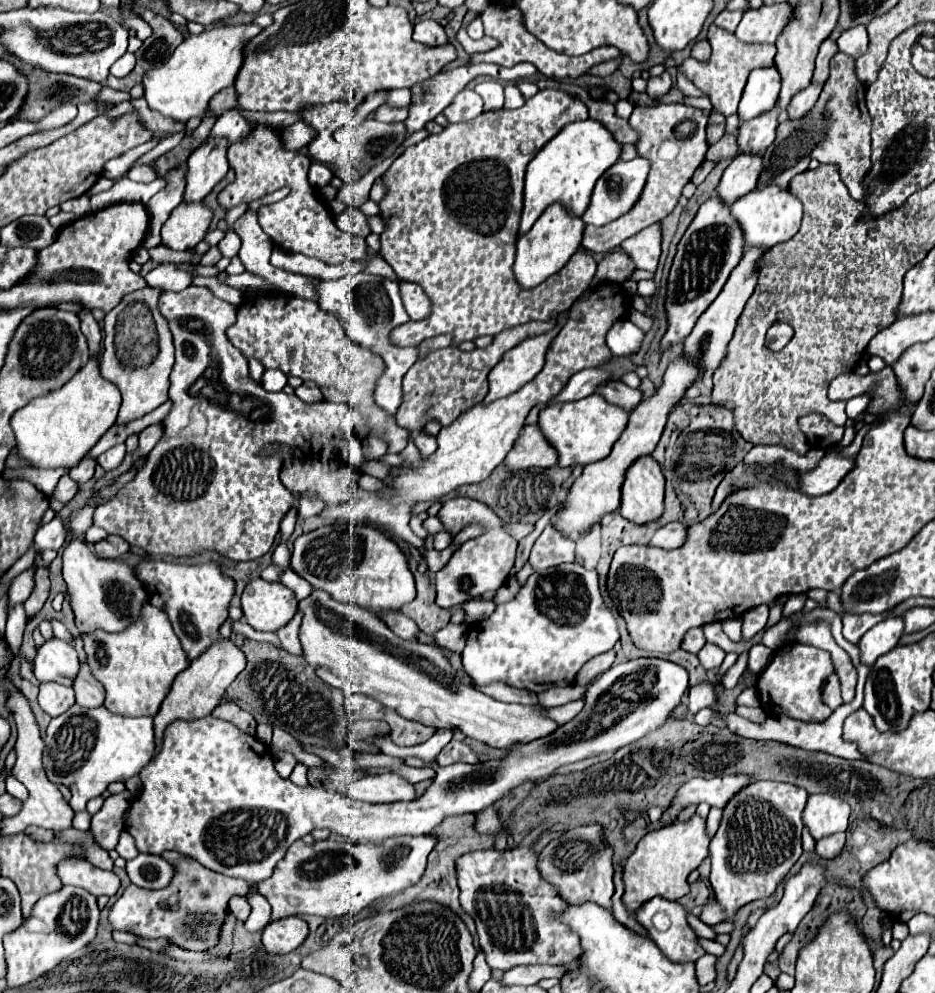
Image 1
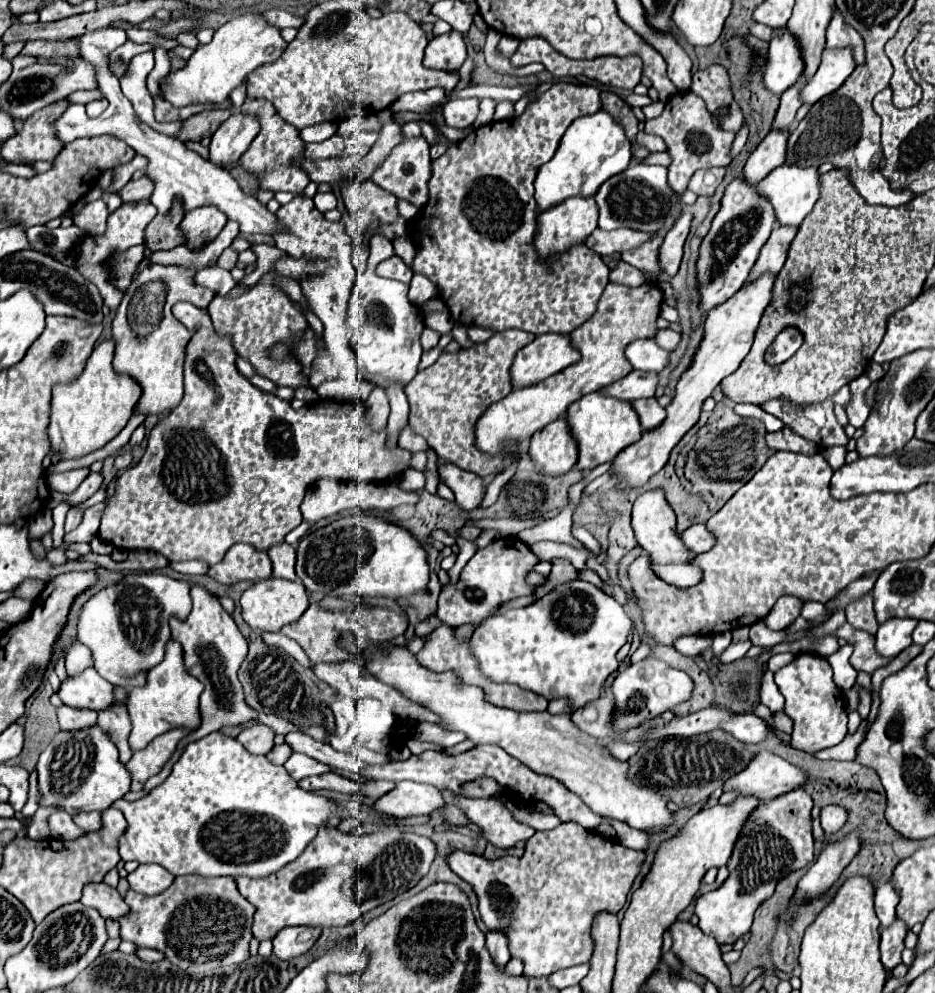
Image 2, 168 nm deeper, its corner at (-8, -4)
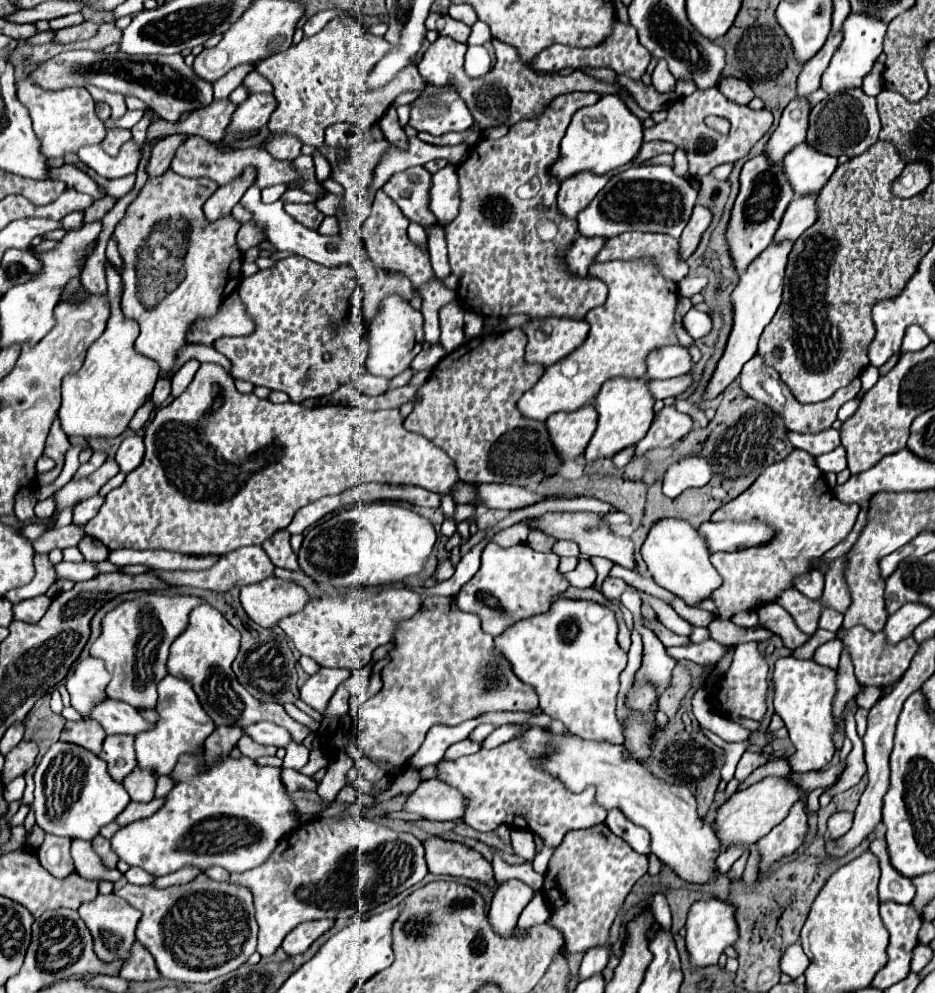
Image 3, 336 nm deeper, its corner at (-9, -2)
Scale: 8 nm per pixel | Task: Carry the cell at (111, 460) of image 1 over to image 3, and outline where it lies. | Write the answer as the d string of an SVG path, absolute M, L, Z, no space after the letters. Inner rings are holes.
M131 435L131 437L123 439L123 443L119 445L115 461L119 463L123 473L129 473L129 471L133 471L141 463L143 453L145 453L143 439L139 435Z

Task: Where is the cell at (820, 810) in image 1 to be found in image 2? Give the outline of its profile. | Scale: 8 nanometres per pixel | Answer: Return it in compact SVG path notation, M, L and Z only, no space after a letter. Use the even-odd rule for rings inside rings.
M828 805L828 807L822 809L820 819L822 819L822 829L826 833L836 833L846 823L846 811L836 807L836 805Z

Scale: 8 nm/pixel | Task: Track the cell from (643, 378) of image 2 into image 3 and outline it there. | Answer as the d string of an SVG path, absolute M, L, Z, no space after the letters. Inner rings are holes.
M679 375L679 377L663 379L663 381L649 379L647 387L655 399L667 399L667 397L677 397L679 393L683 393L689 387L689 383L691 379L687 375Z

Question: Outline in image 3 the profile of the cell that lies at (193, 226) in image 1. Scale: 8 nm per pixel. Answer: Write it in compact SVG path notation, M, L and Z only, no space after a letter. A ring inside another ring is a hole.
M247 169L243 173L241 179L229 183L229 185L223 185L219 187L203 205L203 213L205 213L205 219L207 221L217 221L225 215L231 213L231 209L239 203L241 195L249 189L249 185L253 183L255 175L253 175L253 169Z

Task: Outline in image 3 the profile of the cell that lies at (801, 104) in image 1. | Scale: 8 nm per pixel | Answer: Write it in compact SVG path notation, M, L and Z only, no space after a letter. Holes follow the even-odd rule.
M851 13L849 19L845 21L845 25L843 25L841 47L837 47L837 53L833 53L833 59L831 59L829 67L825 69L825 73L821 77L821 89L827 91L827 93L835 93L835 91L859 87L863 77L871 71L873 63L877 61L877 57L883 51L881 45L883 45L885 31L887 31L887 27L879 19Z

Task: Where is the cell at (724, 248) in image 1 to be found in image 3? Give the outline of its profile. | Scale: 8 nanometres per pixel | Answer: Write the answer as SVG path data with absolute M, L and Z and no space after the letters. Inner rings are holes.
M765 155L753 157L743 165L739 183L741 187L725 229L725 239L735 271L743 273L771 245L773 233L777 231L783 213L793 199L793 189L783 175L783 167L769 163Z

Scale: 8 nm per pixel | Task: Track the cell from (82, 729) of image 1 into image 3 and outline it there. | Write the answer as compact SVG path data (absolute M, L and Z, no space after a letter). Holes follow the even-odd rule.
M57 741L35 765L35 801L33 811L37 825L45 833L69 837L69 839L85 839L91 841L99 829L111 823L131 801L123 783L117 783L109 771L107 763L93 755L93 751L85 751L85 747L77 747L75 743Z

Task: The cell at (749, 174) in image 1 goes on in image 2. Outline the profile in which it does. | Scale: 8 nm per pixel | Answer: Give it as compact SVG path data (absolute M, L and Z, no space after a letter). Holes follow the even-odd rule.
M792 127L776 129L768 133L768 137L764 137L764 141L756 147L756 151L746 161L744 177L748 183L760 183L772 169L776 169L786 161L786 145L788 145L790 131Z

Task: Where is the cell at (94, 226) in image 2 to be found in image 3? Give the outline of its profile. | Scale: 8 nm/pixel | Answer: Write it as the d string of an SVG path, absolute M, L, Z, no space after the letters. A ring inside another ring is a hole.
M79 211L79 213L69 213L67 217L63 217L63 229L65 231L77 231L79 227L85 225L85 211Z

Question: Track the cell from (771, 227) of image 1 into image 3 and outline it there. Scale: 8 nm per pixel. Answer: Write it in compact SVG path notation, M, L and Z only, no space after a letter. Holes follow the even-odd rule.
M807 143L795 147L783 159L783 171L795 195L817 195L829 181L835 167L835 157L823 155L811 149Z

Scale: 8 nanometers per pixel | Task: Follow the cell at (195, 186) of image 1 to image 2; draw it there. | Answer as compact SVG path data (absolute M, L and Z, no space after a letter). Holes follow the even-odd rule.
M232 113L228 121L224 121L212 135L210 161L214 165L238 161L258 133L260 123L254 115L250 117L246 113Z

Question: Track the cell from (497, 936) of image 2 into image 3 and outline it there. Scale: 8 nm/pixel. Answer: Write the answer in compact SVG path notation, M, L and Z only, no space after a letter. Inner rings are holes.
M507 881L501 883L489 909L489 923L497 935L509 939L517 927L517 919L525 905L533 897L533 889L521 881Z

